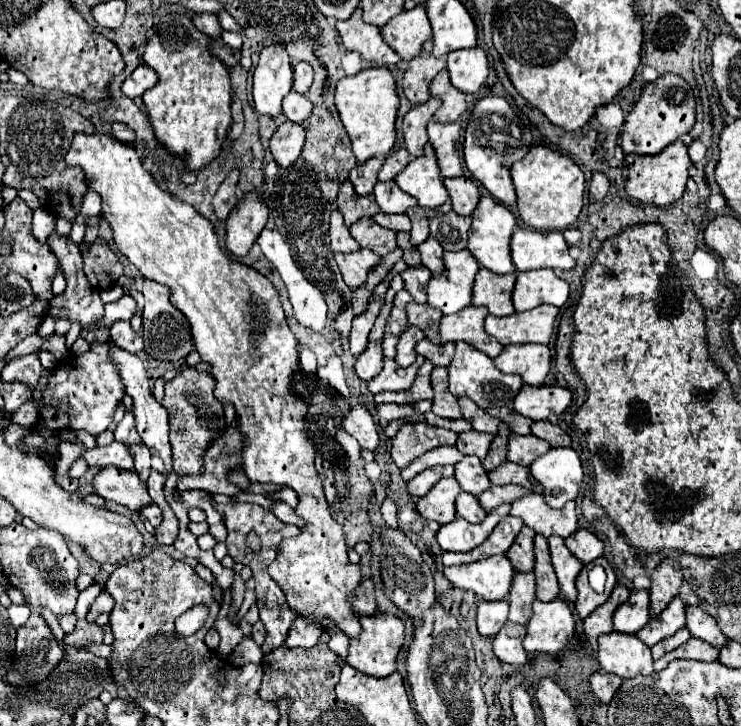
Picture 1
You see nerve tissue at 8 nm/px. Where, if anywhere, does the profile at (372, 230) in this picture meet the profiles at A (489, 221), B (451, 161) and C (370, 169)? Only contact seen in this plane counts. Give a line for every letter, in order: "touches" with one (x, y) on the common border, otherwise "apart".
A: apart
B: apart
C: apart

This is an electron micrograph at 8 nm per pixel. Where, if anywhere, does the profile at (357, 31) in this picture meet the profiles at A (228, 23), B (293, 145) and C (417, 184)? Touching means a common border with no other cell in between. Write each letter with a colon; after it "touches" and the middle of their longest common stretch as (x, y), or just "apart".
A: apart
B: apart
C: apart

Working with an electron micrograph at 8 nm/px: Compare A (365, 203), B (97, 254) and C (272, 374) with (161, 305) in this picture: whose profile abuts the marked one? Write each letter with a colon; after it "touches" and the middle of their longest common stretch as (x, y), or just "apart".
A: apart
B: apart
C: touches (176, 307)

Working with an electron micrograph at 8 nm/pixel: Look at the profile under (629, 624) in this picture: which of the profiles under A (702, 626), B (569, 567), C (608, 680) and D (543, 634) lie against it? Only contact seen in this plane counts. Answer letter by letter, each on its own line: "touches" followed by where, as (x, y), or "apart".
A: apart
B: apart
C: apart
D: apart

